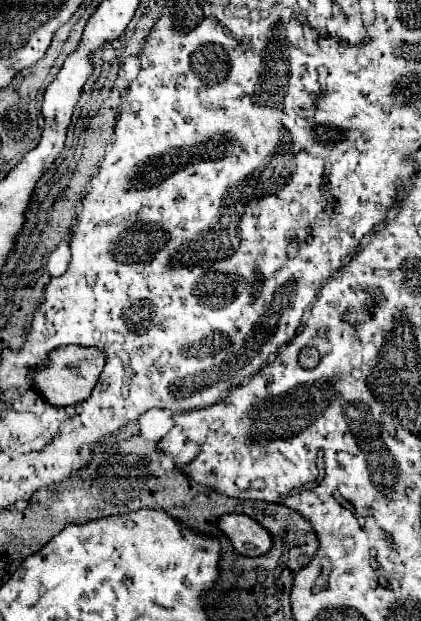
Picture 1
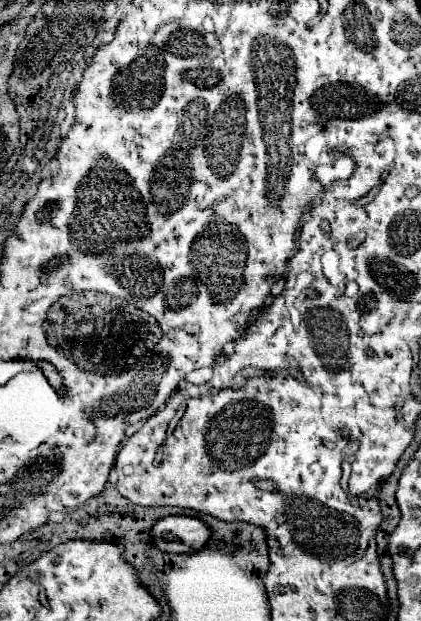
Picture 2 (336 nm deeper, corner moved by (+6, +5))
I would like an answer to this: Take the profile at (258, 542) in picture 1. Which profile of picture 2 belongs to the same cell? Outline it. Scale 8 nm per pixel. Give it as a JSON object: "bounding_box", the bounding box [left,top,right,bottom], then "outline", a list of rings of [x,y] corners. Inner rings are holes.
{"bounding_box":[152,516,210,552],"outline":[[[166,516],[152,528],[152,540],[164,552],[198,552],[210,536],[210,526],[194,516]]]}

